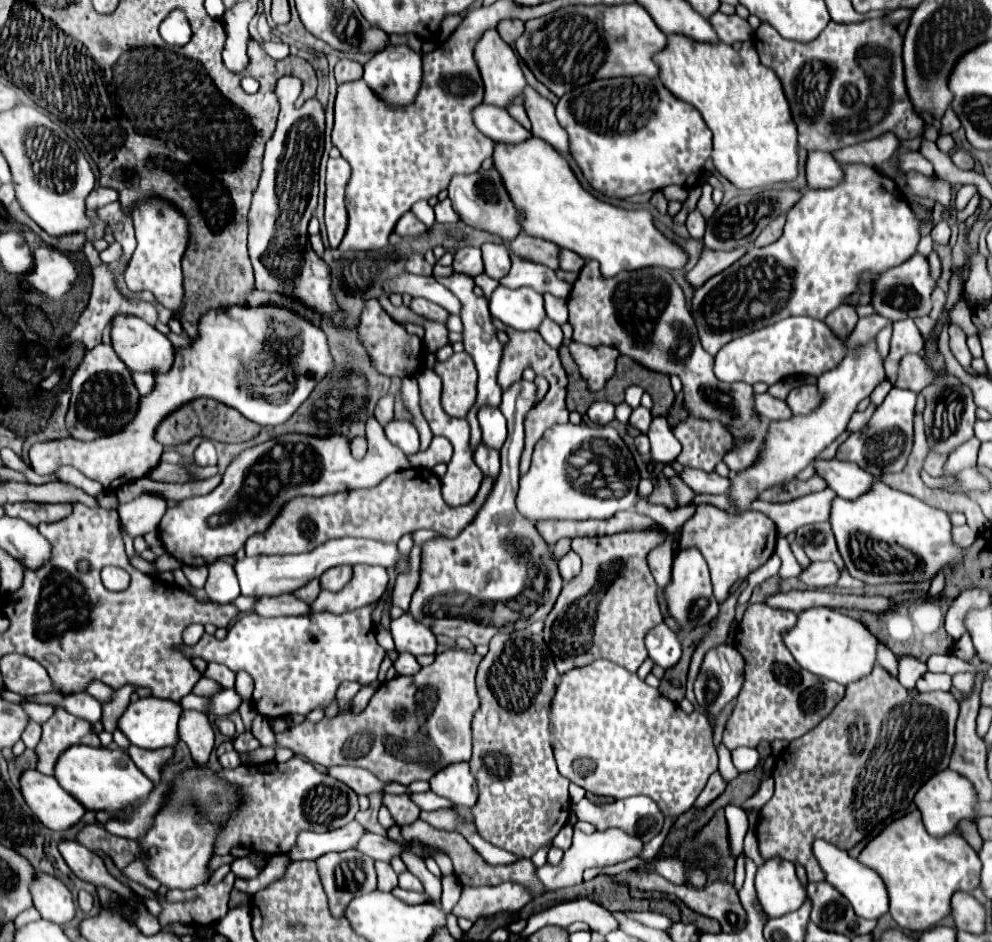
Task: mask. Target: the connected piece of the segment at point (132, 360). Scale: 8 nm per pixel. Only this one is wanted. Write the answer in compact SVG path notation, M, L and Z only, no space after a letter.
M116 316L112 320L112 346L120 360L132 370L132 372L146 372L146 374L164 374L168 368L172 368L172 360L176 356L176 348L172 342L160 334L154 326L148 322L134 318L134 316Z

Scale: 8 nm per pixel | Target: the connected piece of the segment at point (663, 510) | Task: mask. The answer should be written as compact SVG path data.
M638 502L636 504L636 512L646 514L654 522L660 522L660 526L664 526L670 534L674 534L694 516L696 504L686 504L686 506L678 506L678 508L670 510L666 506L652 504L652 502Z

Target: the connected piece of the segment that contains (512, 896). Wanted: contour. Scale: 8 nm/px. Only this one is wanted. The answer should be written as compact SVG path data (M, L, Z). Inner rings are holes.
M504 882L498 886L466 886L462 888L462 898L454 908L454 916L464 916L472 922L478 918L490 918L500 912L518 912L536 894L522 884Z

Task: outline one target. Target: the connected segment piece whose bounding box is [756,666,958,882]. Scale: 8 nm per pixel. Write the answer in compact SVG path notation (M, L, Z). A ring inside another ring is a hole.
M876 666L864 680L850 684L834 712L802 738L792 740L776 760L776 790L762 806L756 828L762 858L800 862L806 868L808 882L824 882L824 870L812 856L814 840L822 838L840 850L852 850L878 826L906 816L924 780L930 780L936 772L948 768L956 740L956 716L958 700L950 692L920 694L918 690L906 690L880 666Z

